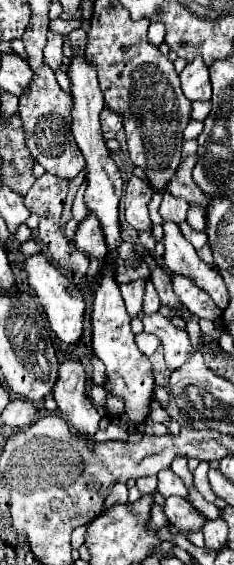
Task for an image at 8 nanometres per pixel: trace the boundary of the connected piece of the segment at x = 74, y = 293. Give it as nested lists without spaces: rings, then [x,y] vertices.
[[[34,255],[26,259],[26,271],[30,289],[36,293],[38,301],[46,309],[48,321],[54,329],[54,333],[68,345],[78,345],[80,337],[84,333],[84,313],[86,313],[86,301],[80,293],[80,289],[72,283],[72,279],[62,273],[58,267],[54,267],[44,255]]]

